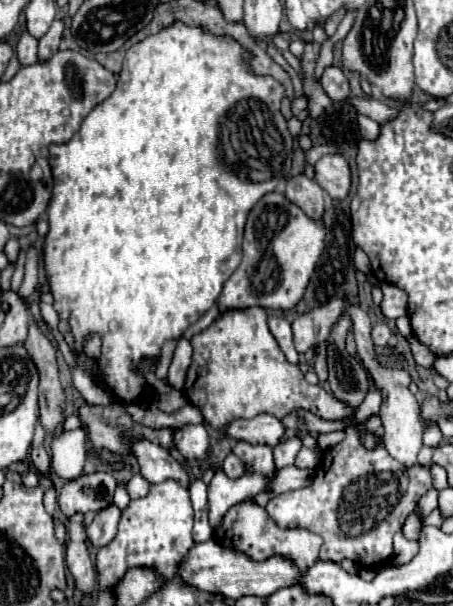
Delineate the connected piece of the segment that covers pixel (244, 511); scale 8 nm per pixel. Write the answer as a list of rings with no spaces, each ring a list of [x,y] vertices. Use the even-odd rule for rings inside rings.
[[[245,500],[237,506],[233,506],[221,526],[215,530],[213,538],[227,548],[245,552],[249,558],[255,560],[263,560],[263,558],[271,558],[271,554],[291,554],[291,558],[295,558],[295,562],[299,562],[299,566],[307,566],[307,562],[317,562],[319,556],[319,546],[323,544],[323,540],[317,534],[311,534],[309,530],[283,530],[279,526],[275,526],[269,518],[265,508],[255,506],[251,500]]]

